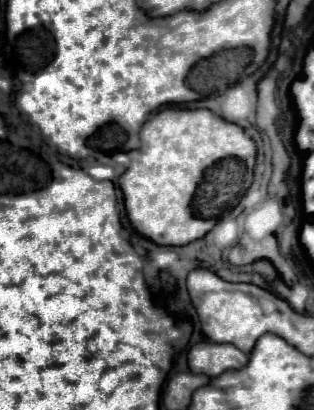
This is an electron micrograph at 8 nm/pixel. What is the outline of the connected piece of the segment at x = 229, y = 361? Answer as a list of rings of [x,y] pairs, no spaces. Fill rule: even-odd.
[[[200,341],[188,351],[188,367],[192,373],[204,373],[216,377],[226,369],[238,369],[246,361],[246,353],[230,343],[212,343]]]

